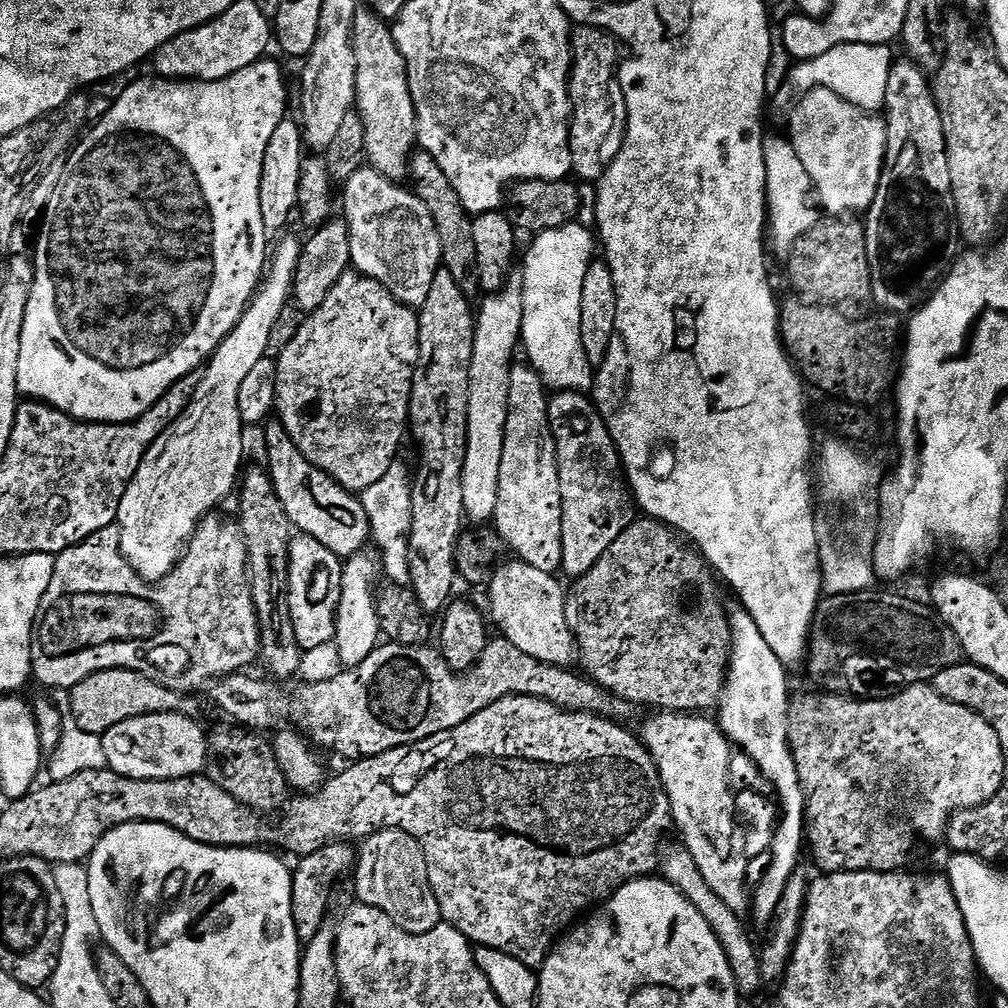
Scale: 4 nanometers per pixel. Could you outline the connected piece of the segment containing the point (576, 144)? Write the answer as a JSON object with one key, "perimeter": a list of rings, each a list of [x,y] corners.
{"perimeter":[[[588,24],[573,27],[572,78],[568,84],[568,92],[572,95],[572,123],[568,145],[577,181],[600,181],[624,145],[628,111],[618,75],[622,63],[619,50],[616,37],[603,28],[591,28]]]}

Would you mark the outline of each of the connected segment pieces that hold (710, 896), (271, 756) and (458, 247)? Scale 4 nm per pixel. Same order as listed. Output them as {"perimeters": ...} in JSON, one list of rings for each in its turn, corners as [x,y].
{"perimeters":[[[[676,846],[668,853],[665,851],[659,871],[662,873],[663,879],[670,881],[698,910],[698,914],[702,914],[702,918],[706,918],[706,922],[710,922],[710,930],[714,930],[722,950],[726,950],[726,958],[730,962],[730,970],[734,974],[734,982],[740,993],[745,997],[754,995],[759,988],[762,988],[760,954],[758,944],[748,937],[748,932],[744,929],[743,922],[740,921],[743,920],[741,913],[730,910],[730,906],[726,906],[726,902],[722,902],[722,898],[718,898],[718,894],[714,894],[714,890],[710,890],[710,885],[707,884],[706,878],[702,878],[702,873],[698,870],[698,865],[694,863],[694,858],[690,858],[690,854],[684,847]]],[[[239,726],[228,727],[232,728],[220,728],[208,736],[208,779],[222,786],[226,794],[234,794],[234,798],[238,798],[255,812],[279,813],[290,799],[290,789],[284,771],[278,766],[276,751],[272,749],[272,740],[263,740],[260,737],[263,735]]],[[[417,150],[412,154],[411,179],[416,179],[414,191],[416,197],[430,210],[430,218],[434,218],[434,226],[438,230],[438,238],[442,242],[442,264],[450,274],[454,274],[454,282],[469,298],[481,291],[478,278],[478,249],[474,247],[473,217],[462,206],[462,198],[458,198],[458,190],[450,186],[450,178],[442,174],[442,166],[434,162],[434,158],[426,151]]]]}

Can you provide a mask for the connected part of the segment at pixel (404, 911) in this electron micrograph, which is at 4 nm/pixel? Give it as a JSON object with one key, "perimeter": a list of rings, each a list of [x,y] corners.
{"perimeter":[[[382,828],[367,837],[362,847],[354,865],[359,903],[382,910],[410,934],[426,934],[442,923],[438,898],[430,886],[426,854],[413,836],[397,828]]]}

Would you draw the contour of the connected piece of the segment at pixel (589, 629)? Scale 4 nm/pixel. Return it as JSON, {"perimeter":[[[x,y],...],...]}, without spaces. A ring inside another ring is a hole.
{"perimeter":[[[636,518],[616,539],[614,546],[610,546],[610,550],[606,550],[606,554],[602,554],[602,558],[594,562],[591,570],[573,584],[576,585],[570,588],[570,623],[573,632],[576,633],[578,660],[581,665],[584,663],[583,671],[600,687],[617,696],[619,700],[628,701],[629,705],[649,704],[650,707],[656,708],[652,710],[704,714],[709,711],[707,708],[715,709],[719,705],[720,698],[724,694],[724,682],[728,678],[728,662],[732,655],[730,612],[727,607],[724,609],[724,600],[720,597],[722,584],[717,573],[709,568],[707,560],[695,547],[689,546],[673,529],[658,520]]]}

